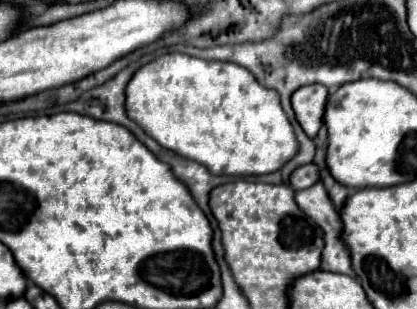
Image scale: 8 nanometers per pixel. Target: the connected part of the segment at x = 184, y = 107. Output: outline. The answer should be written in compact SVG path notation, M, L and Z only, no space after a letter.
M166 54L140 68L126 86L128 116L160 146L194 160L214 176L262 176L280 170L298 154L294 130L282 110L280 94L262 86L242 66L208 62L186 54Z

